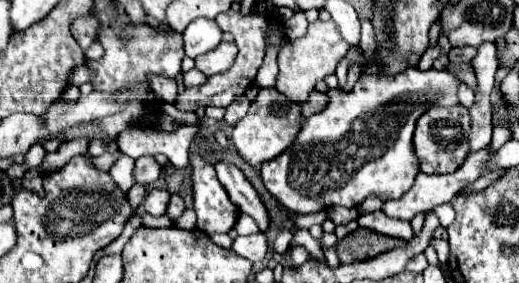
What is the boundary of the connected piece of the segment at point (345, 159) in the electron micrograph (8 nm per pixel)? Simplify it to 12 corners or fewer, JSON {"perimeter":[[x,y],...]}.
{"perimeter":[[446,69],[362,75],[262,163],[294,213],[400,199]]}

